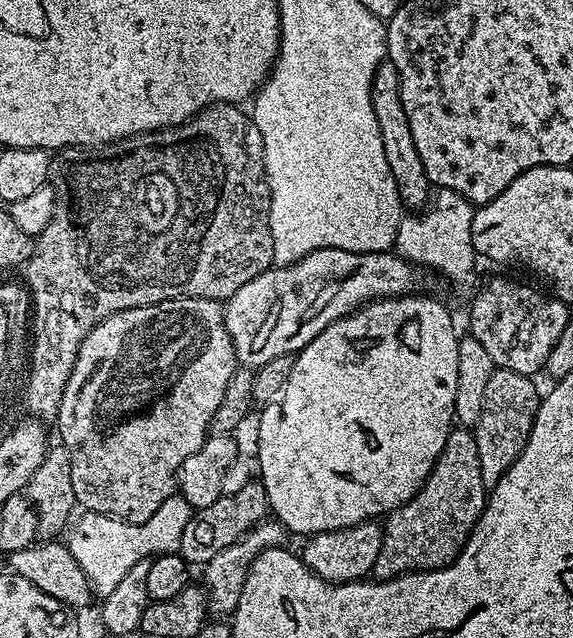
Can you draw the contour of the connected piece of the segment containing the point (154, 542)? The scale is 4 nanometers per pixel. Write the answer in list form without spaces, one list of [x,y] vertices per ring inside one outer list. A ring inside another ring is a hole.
[[[174,496],[163,500],[163,504],[159,504],[159,512],[143,524],[120,522],[118,518],[108,518],[105,514],[85,512],[81,519],[78,517],[72,523],[67,545],[79,568],[83,568],[94,595],[104,596],[114,591],[119,580],[139,560],[174,553],[180,547],[183,528],[187,528],[187,520],[191,520],[193,511],[194,507],[189,505],[187,499]]]

